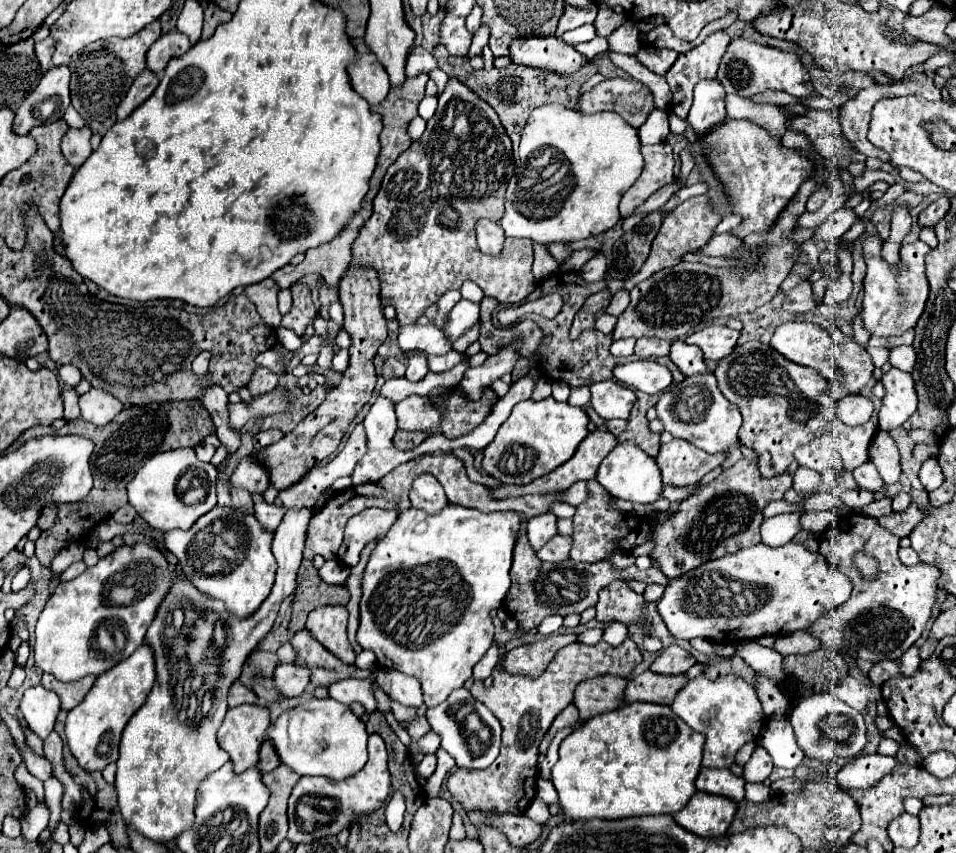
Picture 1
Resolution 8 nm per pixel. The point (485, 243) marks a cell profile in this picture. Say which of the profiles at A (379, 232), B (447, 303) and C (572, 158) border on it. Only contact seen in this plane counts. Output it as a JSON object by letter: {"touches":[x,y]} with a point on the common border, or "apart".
{"A":{"touches":[476,240]},"B":"apart","C":{"touches":[502,229]}}

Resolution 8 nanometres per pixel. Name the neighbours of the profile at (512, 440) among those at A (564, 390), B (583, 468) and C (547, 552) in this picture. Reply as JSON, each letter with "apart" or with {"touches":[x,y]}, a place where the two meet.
{"A":{"touches":[558,400]},"B":{"touches":[552,470]},"C":"apart"}

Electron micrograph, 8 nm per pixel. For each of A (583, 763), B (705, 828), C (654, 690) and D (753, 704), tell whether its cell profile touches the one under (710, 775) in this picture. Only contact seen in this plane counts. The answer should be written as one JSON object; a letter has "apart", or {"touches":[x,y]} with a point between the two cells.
{"A":{"touches":[695,780]},"B":{"touches":[718,794]},"C":"apart","D":{"touches":[715,768]}}

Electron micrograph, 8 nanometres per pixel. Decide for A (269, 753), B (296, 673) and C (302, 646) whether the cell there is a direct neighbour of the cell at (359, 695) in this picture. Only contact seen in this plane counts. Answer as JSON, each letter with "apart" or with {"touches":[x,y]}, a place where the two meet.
{"A":"apart","B":"apart","C":{"touches":[341,679]}}

